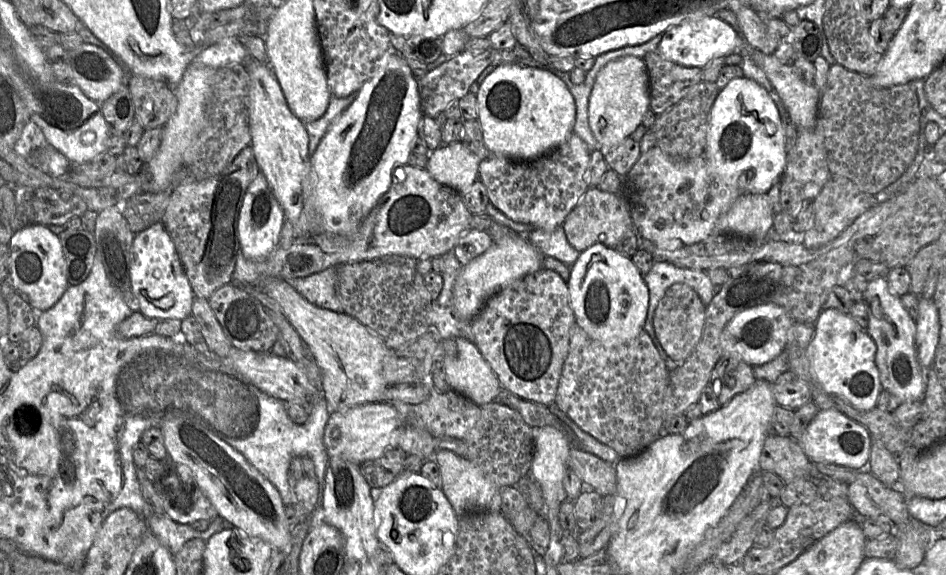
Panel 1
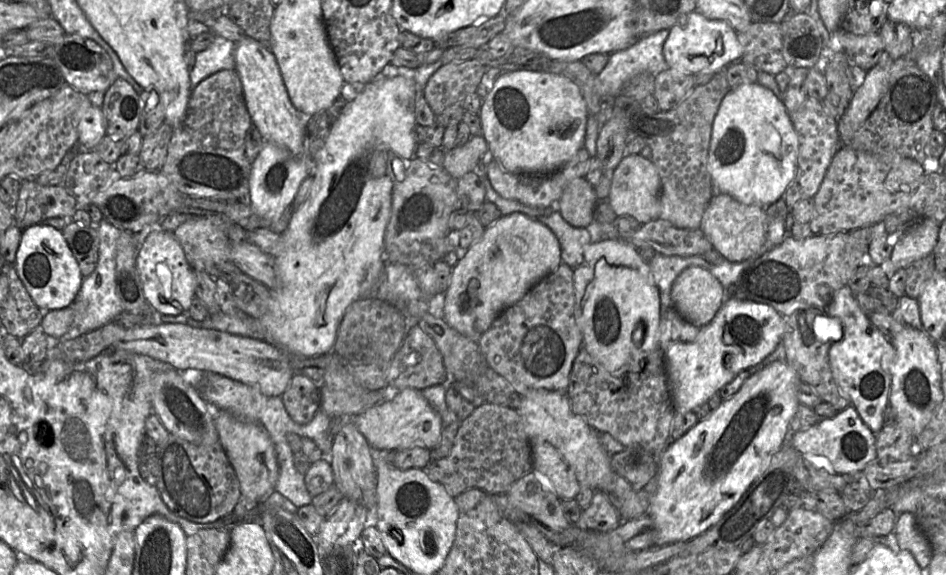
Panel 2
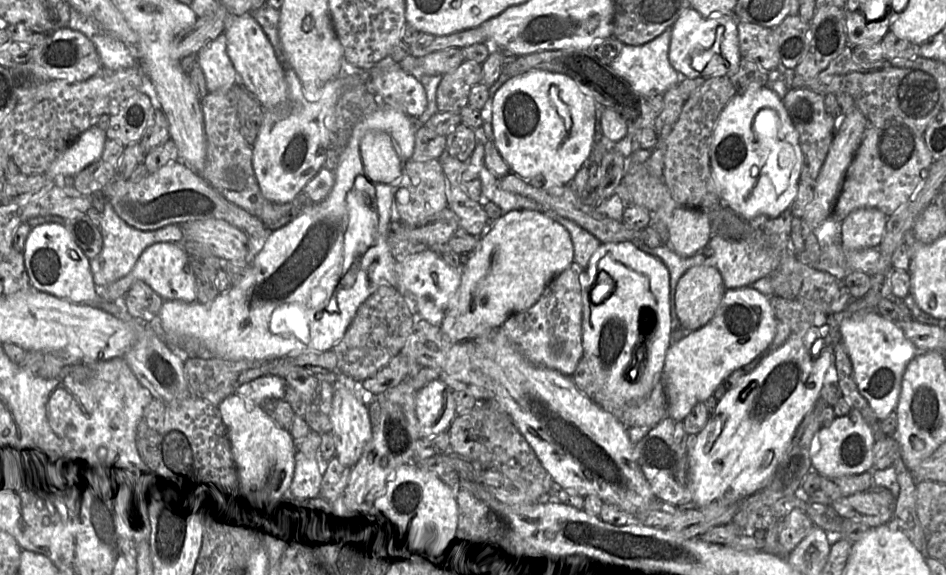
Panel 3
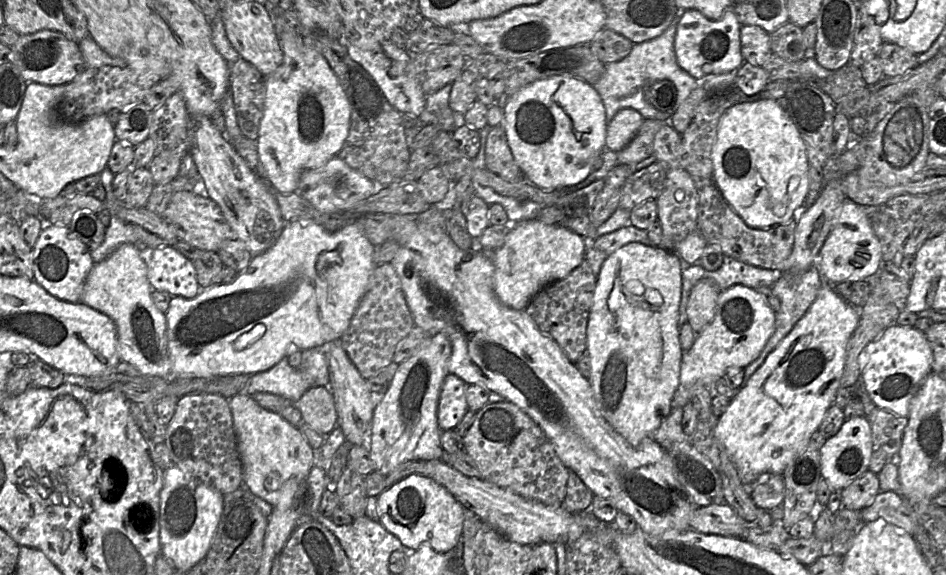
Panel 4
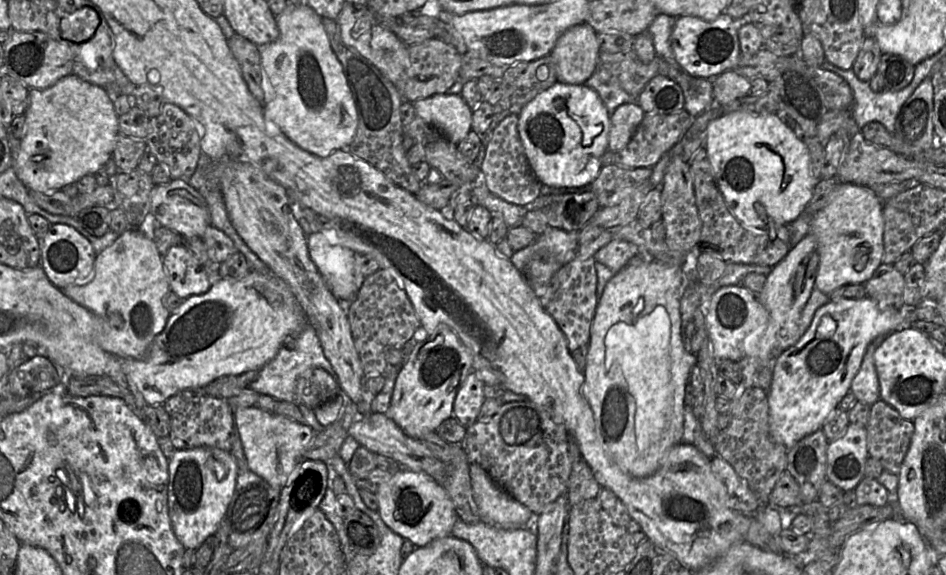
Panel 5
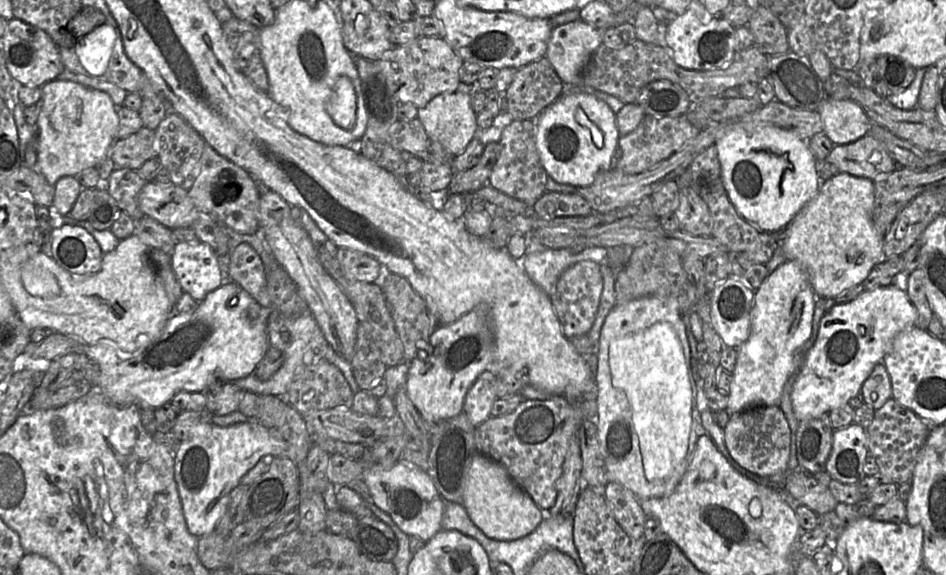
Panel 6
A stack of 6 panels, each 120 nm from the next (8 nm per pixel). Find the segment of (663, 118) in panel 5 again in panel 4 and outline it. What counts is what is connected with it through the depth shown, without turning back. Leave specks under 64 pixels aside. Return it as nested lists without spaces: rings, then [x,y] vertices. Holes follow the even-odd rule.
[[[644,119],[630,143],[617,153],[617,162],[621,165],[634,165],[653,155],[655,135],[666,123],[668,121]]]

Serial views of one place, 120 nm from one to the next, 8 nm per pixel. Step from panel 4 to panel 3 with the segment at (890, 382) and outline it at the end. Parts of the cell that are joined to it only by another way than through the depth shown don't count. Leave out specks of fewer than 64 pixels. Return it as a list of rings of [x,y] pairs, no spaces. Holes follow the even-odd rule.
[[[876,312],[842,313],[837,331],[838,339],[843,342],[851,360],[860,393],[868,401],[877,419],[883,420],[896,410],[905,369],[918,353],[917,348],[906,338],[899,325]]]

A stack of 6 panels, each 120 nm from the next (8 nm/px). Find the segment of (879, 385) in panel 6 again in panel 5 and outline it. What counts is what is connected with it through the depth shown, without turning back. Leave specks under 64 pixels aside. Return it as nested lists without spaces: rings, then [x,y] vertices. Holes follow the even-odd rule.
[[[880,335],[870,342],[864,353],[860,368],[851,383],[850,390],[857,400],[868,405],[873,405],[880,400],[880,387],[874,363],[874,353],[887,336]]]

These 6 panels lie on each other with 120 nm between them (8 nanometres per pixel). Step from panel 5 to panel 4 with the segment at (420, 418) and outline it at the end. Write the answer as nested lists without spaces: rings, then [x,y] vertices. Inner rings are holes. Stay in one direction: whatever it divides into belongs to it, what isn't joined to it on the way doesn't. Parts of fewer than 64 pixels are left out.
[[[447,334],[426,337],[418,351],[398,366],[388,390],[375,408],[367,445],[375,471],[387,472],[412,460],[442,460],[437,409],[448,372],[452,344]]]

